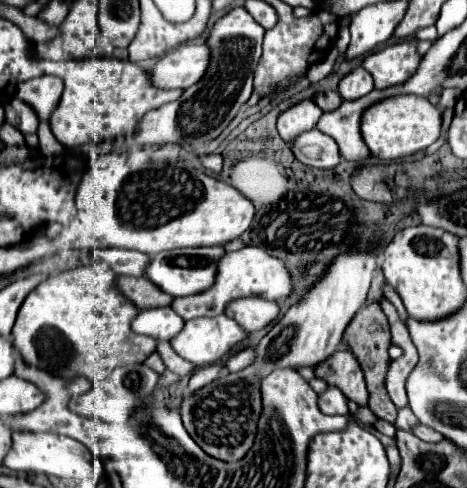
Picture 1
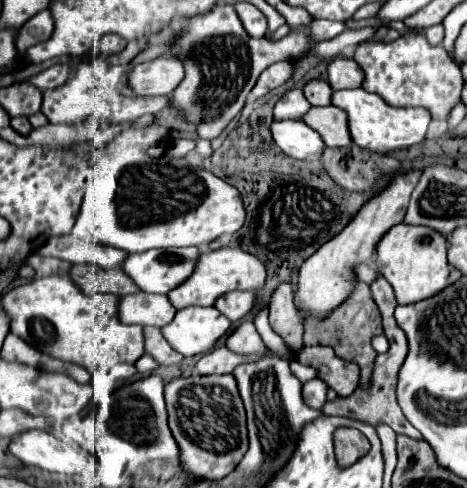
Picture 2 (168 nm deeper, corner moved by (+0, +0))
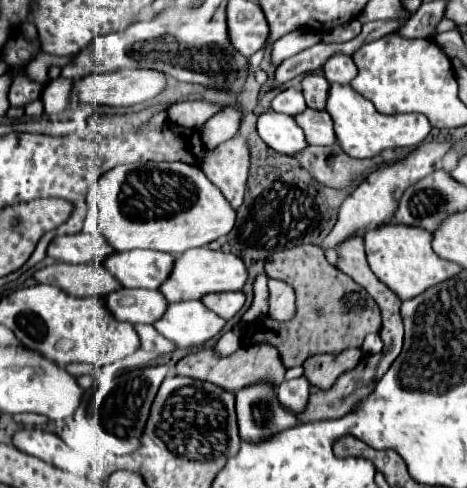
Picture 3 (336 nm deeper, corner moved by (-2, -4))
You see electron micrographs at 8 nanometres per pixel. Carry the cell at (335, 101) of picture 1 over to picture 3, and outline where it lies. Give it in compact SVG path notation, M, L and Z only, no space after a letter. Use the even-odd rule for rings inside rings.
M308 74L302 80L302 92L304 92L308 108L324 110L326 108L326 100L328 100L328 92L330 92L330 84L320 74Z

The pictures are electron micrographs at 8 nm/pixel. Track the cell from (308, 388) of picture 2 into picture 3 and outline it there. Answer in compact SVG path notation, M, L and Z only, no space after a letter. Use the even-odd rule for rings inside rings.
M306 378L296 380L284 380L278 388L278 398L286 408L292 408L294 412L304 412L308 398L310 398L310 382Z

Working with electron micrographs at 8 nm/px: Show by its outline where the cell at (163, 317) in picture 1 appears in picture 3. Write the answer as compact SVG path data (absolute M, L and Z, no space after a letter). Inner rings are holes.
M120 288L104 300L116 320L130 324L154 324L168 308L168 300L158 290Z

